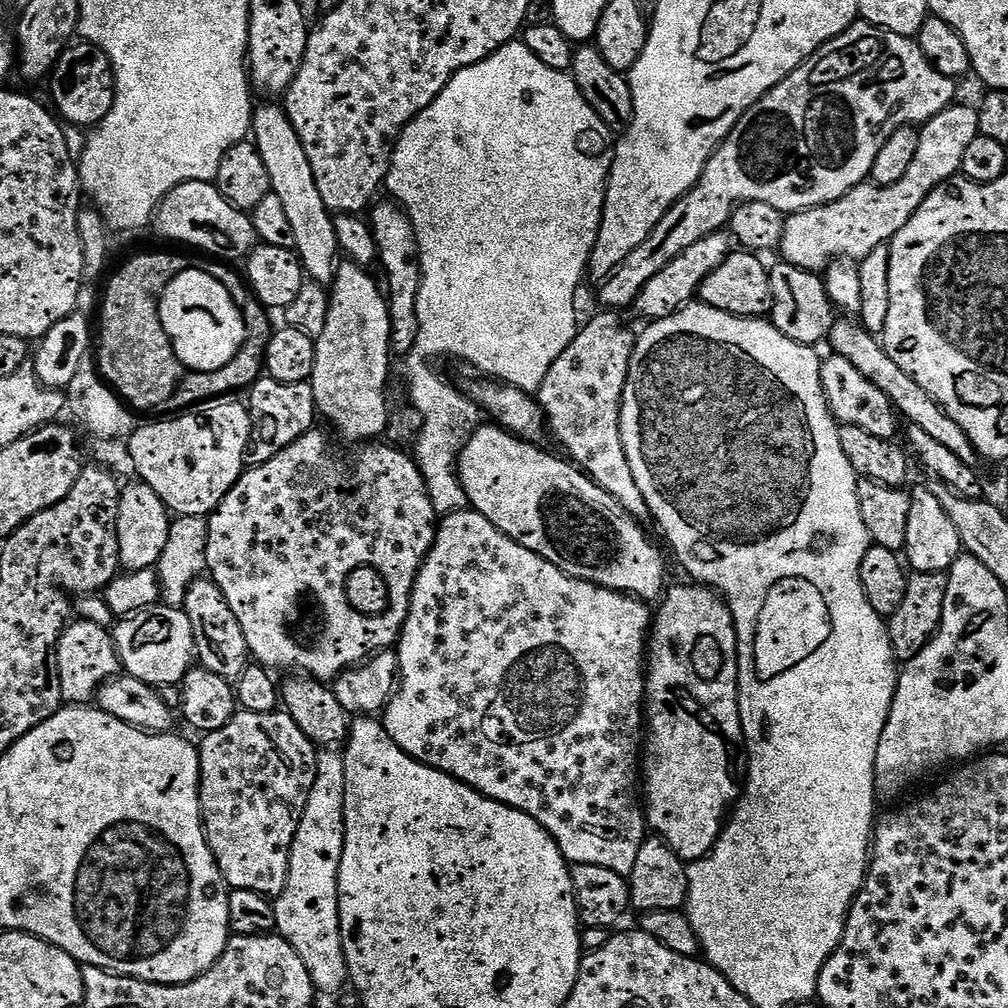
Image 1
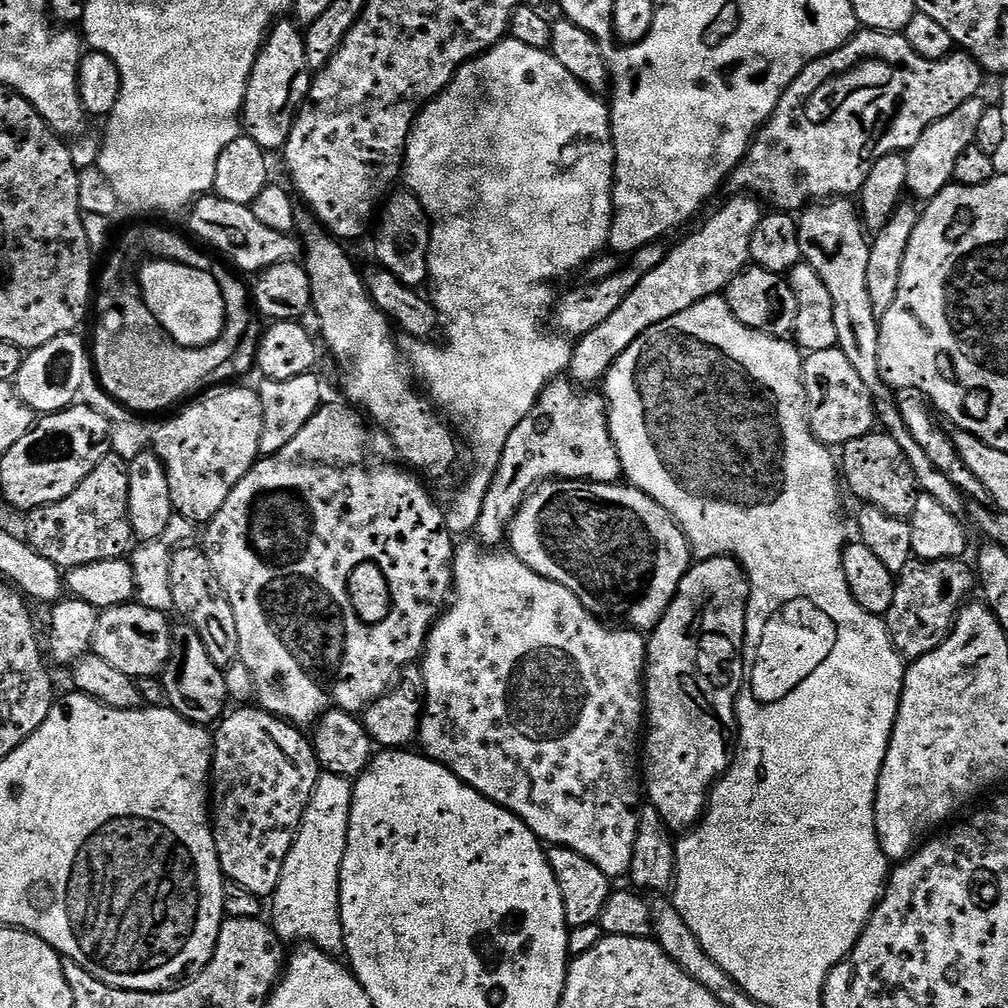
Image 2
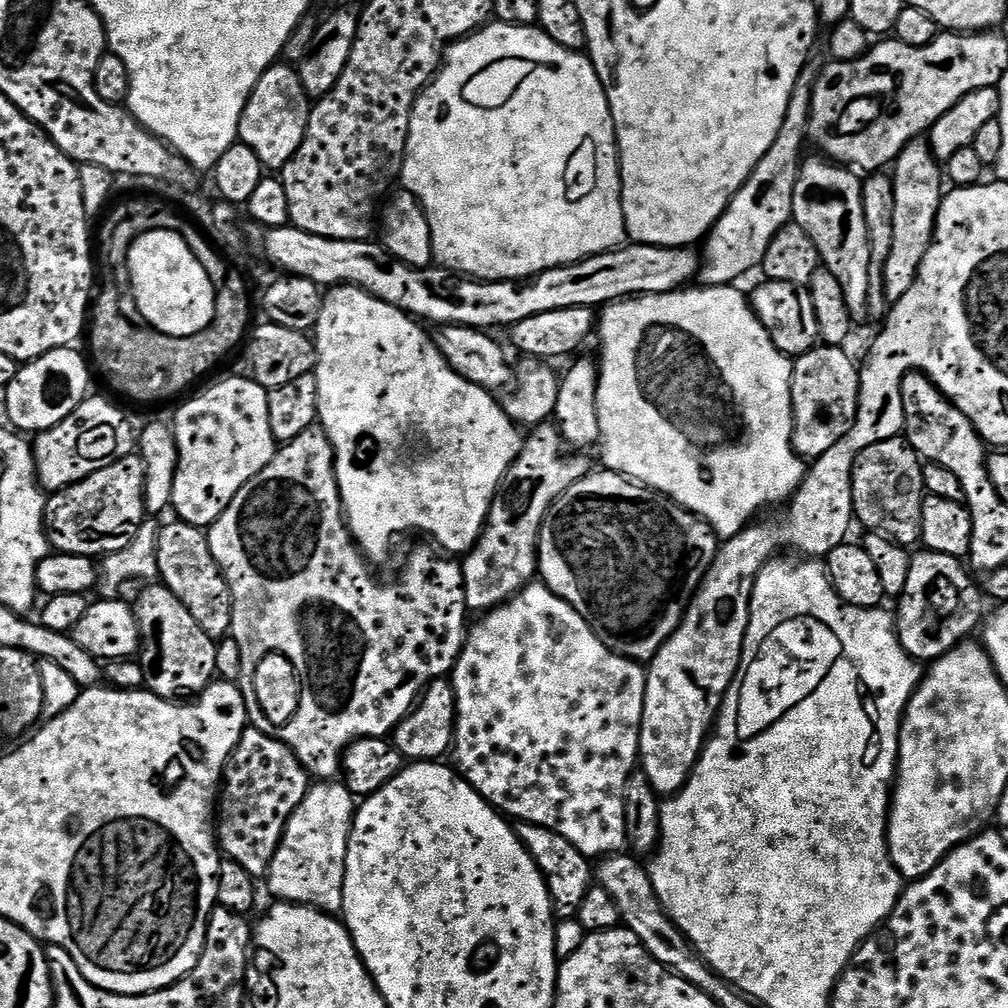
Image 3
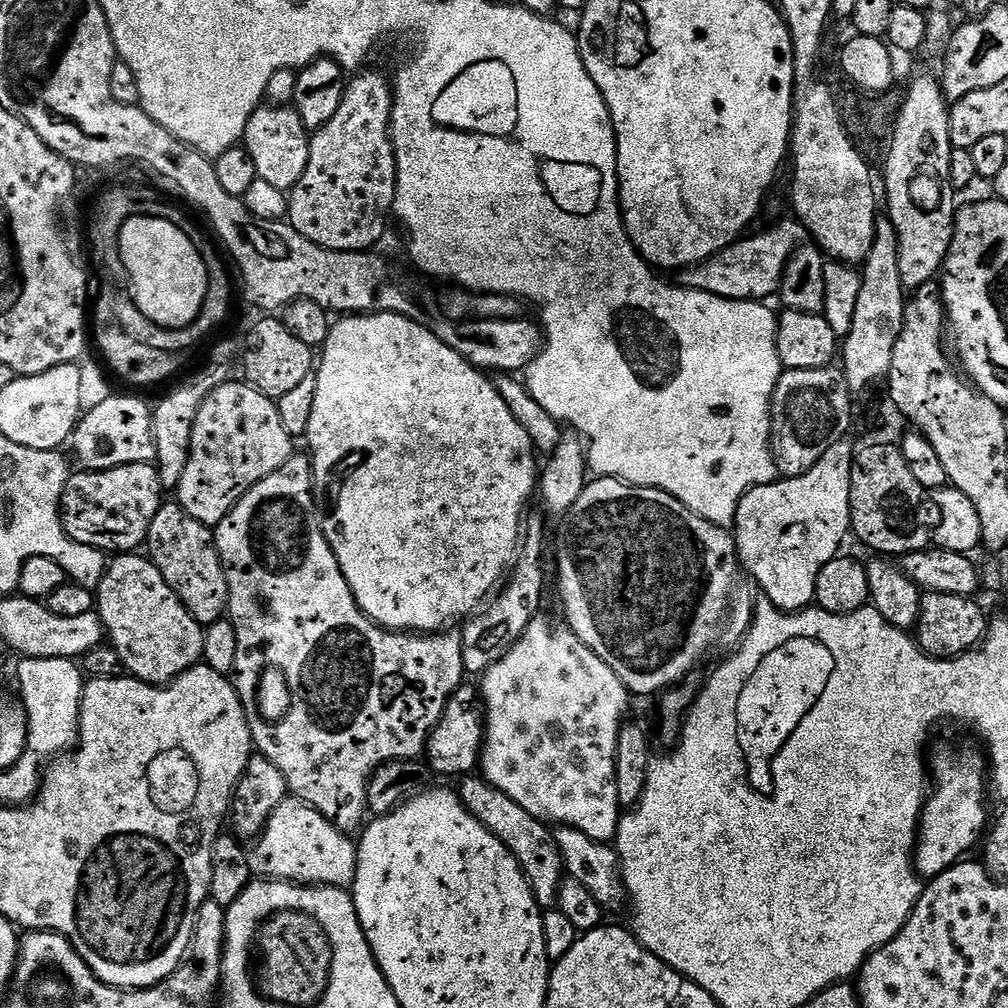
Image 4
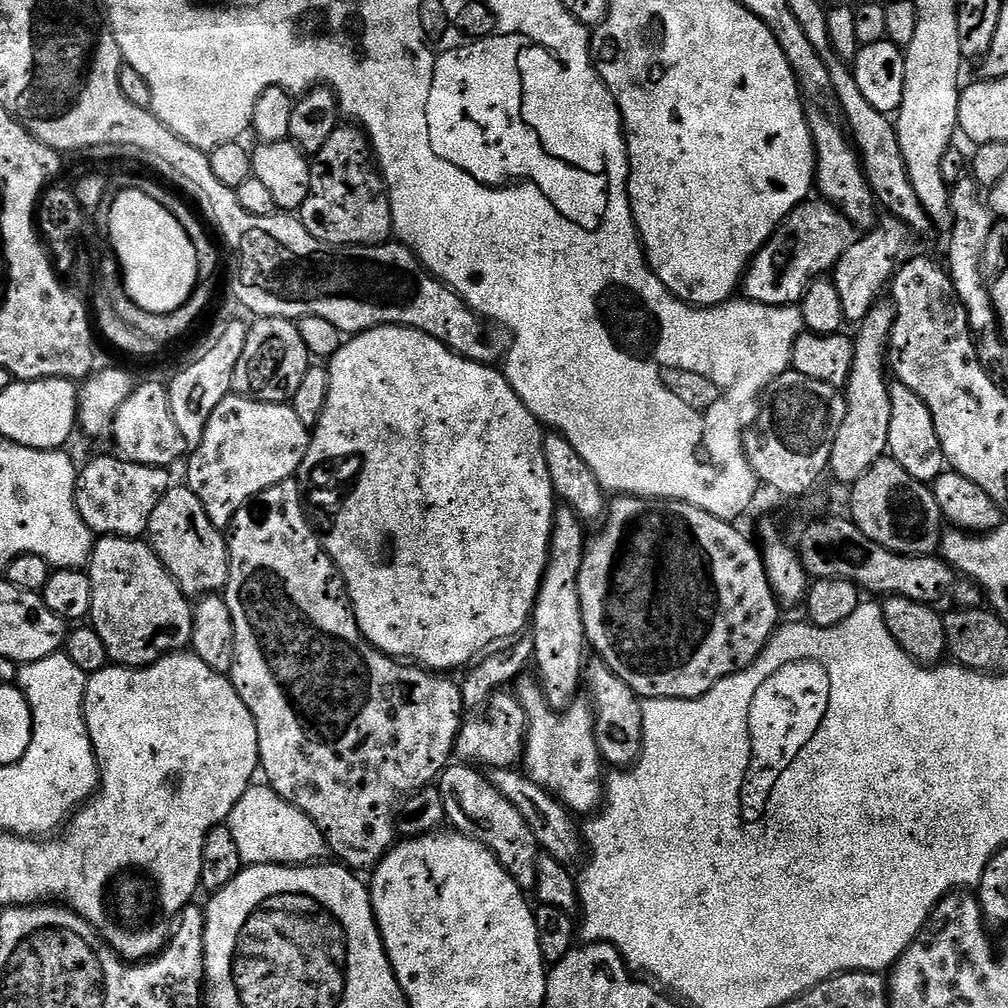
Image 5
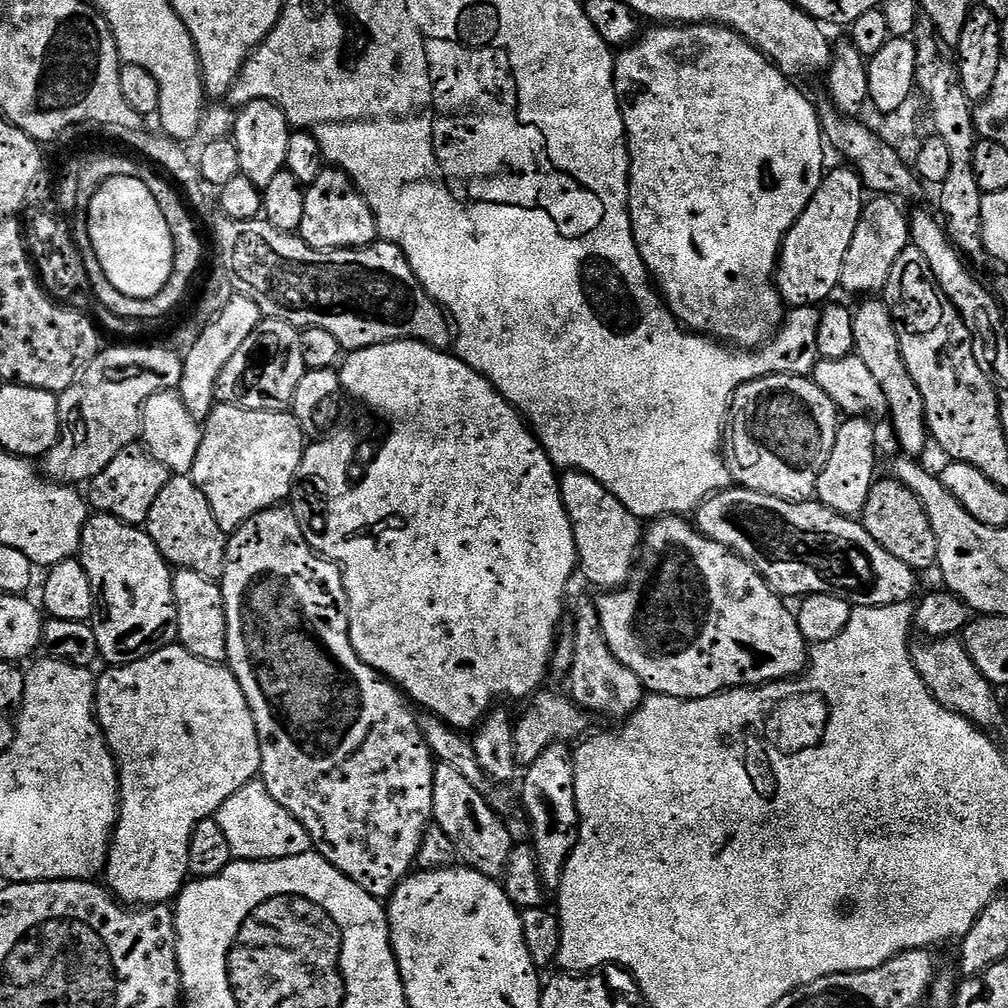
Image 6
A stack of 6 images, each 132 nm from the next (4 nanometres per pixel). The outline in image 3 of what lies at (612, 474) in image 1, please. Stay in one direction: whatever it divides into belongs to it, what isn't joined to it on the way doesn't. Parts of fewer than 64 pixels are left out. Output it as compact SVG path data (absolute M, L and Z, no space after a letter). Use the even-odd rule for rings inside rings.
M545 422L533 427L529 432L532 433L529 436L527 433L526 439L521 443L518 458L505 474L504 481L500 484L499 493L490 506L488 523L484 525L483 534L480 535L471 552L467 553L462 560L466 602L468 603L468 611L472 614L491 612L493 608L500 607L501 604L512 599L513 596L516 596L537 579L540 566L538 542L540 541L542 522L554 501L566 490L570 490L570 486L574 486L574 482L587 476L590 471L588 460L584 457L587 455L568 454L572 456L564 456L566 448L561 441L560 430L555 423Z

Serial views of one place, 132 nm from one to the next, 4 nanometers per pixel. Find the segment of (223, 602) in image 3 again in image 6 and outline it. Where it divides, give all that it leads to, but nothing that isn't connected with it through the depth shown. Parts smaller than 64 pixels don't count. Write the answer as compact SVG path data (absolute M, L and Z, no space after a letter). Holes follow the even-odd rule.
M173 475L169 479L162 494L158 494L158 502L154 502L150 510L146 531L154 546L158 546L158 550L173 569L197 572L214 581L219 581L223 577L224 564L228 560L228 536L218 526L218 518L214 518L214 510L210 510L210 502L206 502L206 494L198 490L191 475Z

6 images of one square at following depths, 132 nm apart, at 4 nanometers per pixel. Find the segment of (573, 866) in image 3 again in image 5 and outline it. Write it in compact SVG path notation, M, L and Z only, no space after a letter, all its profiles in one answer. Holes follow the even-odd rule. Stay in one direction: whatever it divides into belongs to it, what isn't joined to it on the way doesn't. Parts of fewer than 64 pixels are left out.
M452 762L440 773L438 787L447 823L455 831L489 848L524 893L535 893L538 858L542 855L540 843L534 838L534 830L530 830L526 818L510 806L508 799L497 791L487 775L463 762Z

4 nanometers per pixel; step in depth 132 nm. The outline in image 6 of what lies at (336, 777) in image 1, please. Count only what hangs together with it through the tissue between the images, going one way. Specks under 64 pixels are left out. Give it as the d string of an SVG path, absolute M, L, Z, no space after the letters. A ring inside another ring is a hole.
M263 779L251 780L242 786L242 790L230 794L214 818L222 826L233 857L237 860L281 860L313 851L312 839L302 822L298 822L286 806L278 806L278 802L274 802Z

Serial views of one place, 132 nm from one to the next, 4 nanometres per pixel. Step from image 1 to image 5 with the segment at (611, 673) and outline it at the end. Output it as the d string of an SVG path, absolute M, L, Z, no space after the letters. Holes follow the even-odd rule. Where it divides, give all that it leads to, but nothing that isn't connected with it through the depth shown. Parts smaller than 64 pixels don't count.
M521 679L514 688L514 694L520 700L522 710L526 710L528 719L528 736L524 740L522 757L524 775L555 796L569 813L595 813L606 795L606 784L602 776L600 780L602 761L594 734L596 718L591 707L577 698L563 711L551 708L539 683L535 679L526 679Z

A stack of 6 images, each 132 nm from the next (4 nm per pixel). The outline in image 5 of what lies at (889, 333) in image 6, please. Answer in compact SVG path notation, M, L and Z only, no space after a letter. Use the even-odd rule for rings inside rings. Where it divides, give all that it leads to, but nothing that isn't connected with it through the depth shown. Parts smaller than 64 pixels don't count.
M899 382L889 383L890 390L890 438L887 455L910 474L910 478L918 478L918 482L931 486L946 471L946 461L942 442L938 442L938 434L934 430L934 418L930 418L930 410L910 386Z

